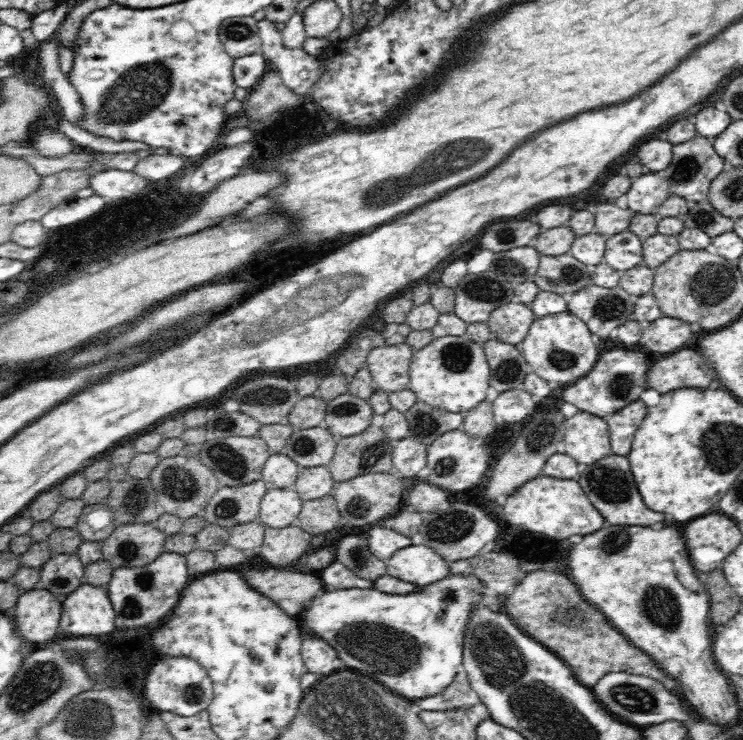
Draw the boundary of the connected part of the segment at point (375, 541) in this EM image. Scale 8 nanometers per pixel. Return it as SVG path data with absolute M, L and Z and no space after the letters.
M371 526L364 534L368 536L372 553L382 560L390 559L399 551L413 546L409 536L394 532L388 527Z

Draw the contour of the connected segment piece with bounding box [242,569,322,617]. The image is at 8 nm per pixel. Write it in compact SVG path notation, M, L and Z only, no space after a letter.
M252 570L242 574L251 590L267 598L282 612L296 616L316 592L322 592L318 576L278 570Z

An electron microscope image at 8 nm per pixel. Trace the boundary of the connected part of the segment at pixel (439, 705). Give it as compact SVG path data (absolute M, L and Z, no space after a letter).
M465 671L459 672L454 682L438 696L416 700L416 709L445 711L455 708L474 706L480 702L480 697L474 692Z

